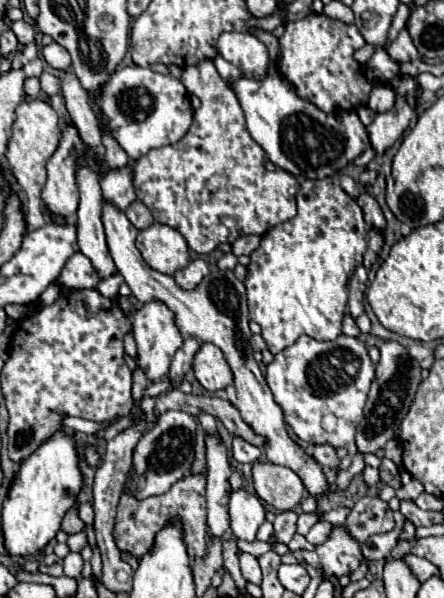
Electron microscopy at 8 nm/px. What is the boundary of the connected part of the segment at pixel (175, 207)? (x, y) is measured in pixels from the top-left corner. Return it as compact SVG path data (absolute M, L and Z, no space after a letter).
M212 60L198 62L196 66L186 66L182 70L182 82L186 90L202 100L202 108L194 112L194 122L188 134L170 146L150 150L140 156L132 166L132 182L136 190L136 200L144 202L158 224L166 224L178 230L188 246L198 254L210 254L220 244L232 244L236 238L246 234L266 234L270 228L296 216L296 194L300 184L288 172L276 168L268 172L264 168L266 156L262 148L250 138L244 126L244 114L238 98L230 90L228 82L222 80Z

